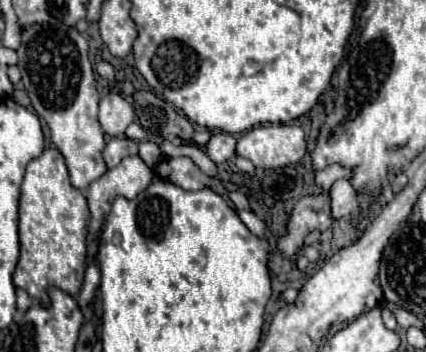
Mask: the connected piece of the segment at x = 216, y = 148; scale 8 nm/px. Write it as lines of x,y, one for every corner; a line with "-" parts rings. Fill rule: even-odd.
214,133
206,145
206,155
216,163
226,163
236,155
236,139
228,133

